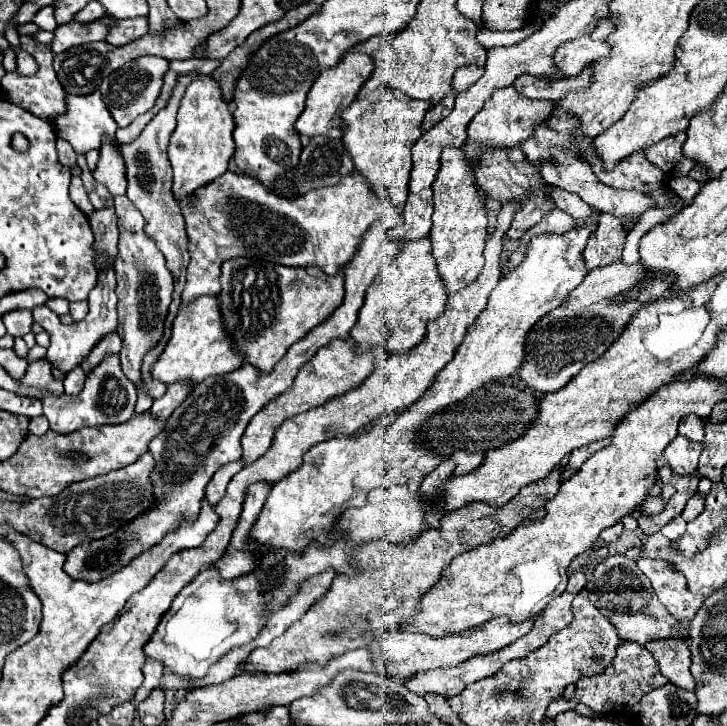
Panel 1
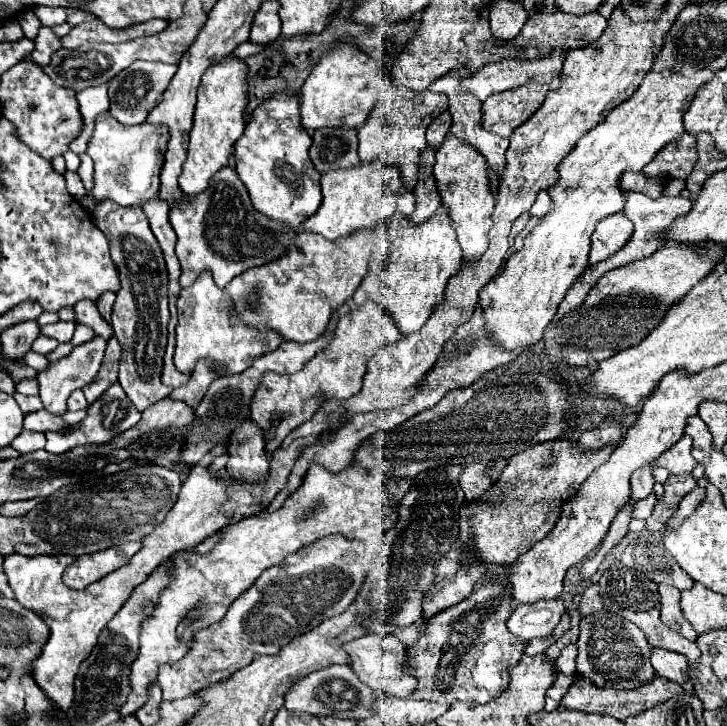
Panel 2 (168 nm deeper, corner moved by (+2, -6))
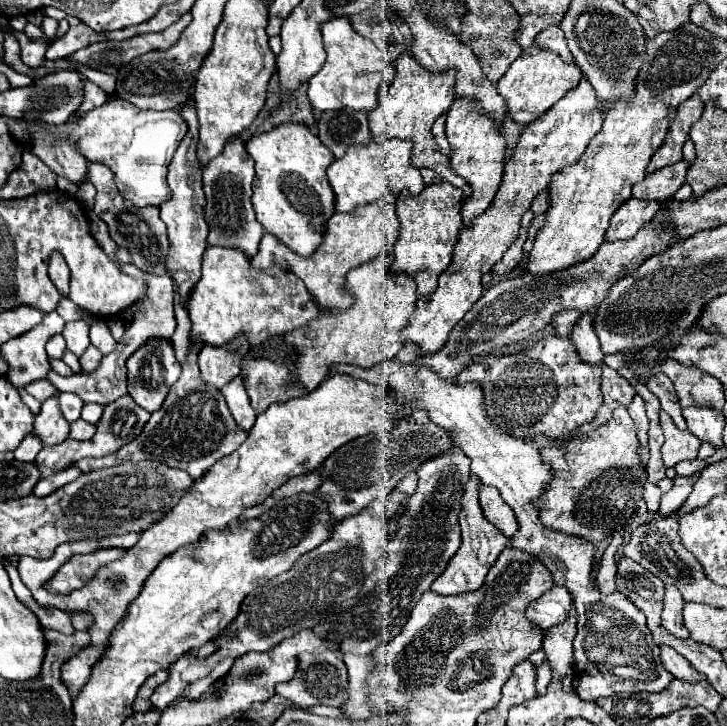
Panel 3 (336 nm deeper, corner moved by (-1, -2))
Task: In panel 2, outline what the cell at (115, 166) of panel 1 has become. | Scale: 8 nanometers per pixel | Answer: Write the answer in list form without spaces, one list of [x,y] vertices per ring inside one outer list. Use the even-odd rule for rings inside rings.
[[[109,111],[95,119],[87,155],[95,163],[95,199],[113,199],[123,207],[143,205],[159,193],[159,173],[165,163],[169,129],[165,125],[123,125]]]

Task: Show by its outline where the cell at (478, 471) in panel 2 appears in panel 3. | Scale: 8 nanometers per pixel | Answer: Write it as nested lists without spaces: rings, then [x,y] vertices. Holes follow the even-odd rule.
[[[482,483],[478,491],[480,491],[480,505],[482,505],[482,511],[484,511],[484,517],[492,525],[496,525],[506,537],[512,537],[518,529],[518,523],[514,519],[512,509],[498,495],[498,489]]]

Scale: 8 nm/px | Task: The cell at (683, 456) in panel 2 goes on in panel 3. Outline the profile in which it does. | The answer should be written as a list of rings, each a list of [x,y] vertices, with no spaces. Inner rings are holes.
[[[660,411],[660,419],[662,419],[660,425],[664,431],[664,445],[660,449],[664,465],[674,467],[684,459],[696,459],[700,439],[690,431],[680,431],[670,419],[670,415],[666,415],[666,411]]]

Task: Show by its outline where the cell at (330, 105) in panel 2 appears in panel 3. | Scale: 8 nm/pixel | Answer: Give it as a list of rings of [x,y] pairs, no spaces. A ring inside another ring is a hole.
[[[336,17],[324,23],[322,37],[324,37],[326,63],[308,81],[310,83],[308,99],[314,111],[324,113],[324,111],[346,109],[346,107],[354,111],[372,111],[378,103],[380,87],[382,86],[382,89],[390,87],[396,74],[396,61],[390,61],[390,47],[382,43],[376,45],[372,39],[358,35],[346,17]]]

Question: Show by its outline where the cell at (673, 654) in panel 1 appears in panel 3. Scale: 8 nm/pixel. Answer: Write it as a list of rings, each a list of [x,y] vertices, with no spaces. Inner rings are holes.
[[[668,645],[660,647],[660,661],[664,665],[666,671],[670,671],[676,679],[680,681],[690,681],[690,683],[698,683],[704,679],[702,673],[698,673],[678,651],[674,651]]]

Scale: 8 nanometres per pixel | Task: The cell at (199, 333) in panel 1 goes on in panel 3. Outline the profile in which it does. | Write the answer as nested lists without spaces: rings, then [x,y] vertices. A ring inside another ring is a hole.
[[[208,247],[204,251],[202,277],[190,289],[186,307],[192,319],[192,343],[208,343],[214,347],[226,345],[238,335],[246,335],[252,347],[262,345],[264,341],[286,335],[318,317],[310,293],[296,275],[278,267],[254,271],[238,249],[226,247]]]

